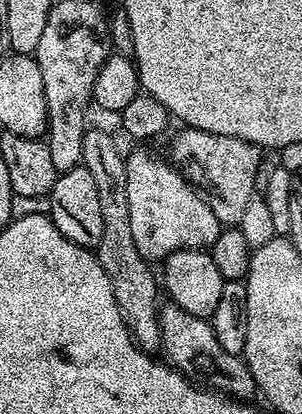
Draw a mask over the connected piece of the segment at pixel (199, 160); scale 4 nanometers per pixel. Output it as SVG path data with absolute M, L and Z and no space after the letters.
M182 129L170 147L170 155L169 158L176 164L178 170L191 183L201 185L203 188L211 187L214 190L214 195L218 200L213 200L212 206L216 217L224 225L241 224L238 222L246 215L246 206L254 195L254 186L257 183L259 186L260 183L258 170L262 167L263 152L259 147L240 141L236 137Z

